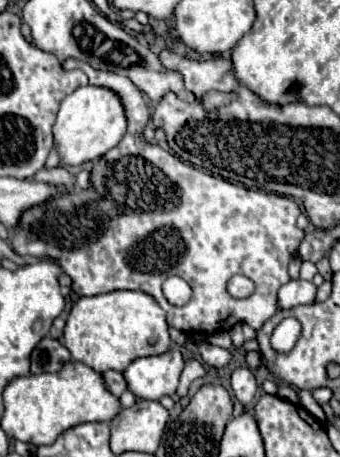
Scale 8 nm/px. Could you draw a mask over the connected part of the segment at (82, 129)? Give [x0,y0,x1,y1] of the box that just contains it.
[52,86,126,166]

